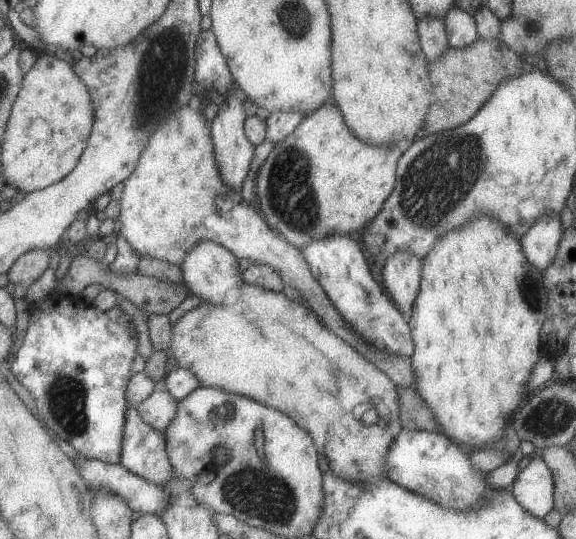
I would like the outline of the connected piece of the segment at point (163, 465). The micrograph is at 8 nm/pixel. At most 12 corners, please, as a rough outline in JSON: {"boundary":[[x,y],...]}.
{"boundary":[[128,404],[121,464],[160,487],[172,479],[164,432]]}

